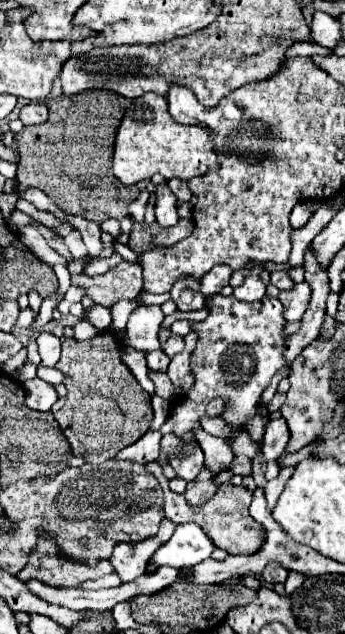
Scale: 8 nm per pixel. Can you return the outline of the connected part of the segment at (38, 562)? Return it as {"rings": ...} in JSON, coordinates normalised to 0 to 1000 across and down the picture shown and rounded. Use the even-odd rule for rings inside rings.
{"rings":[[[119,853],[119,866],[107,866],[107,872],[90,872],[78,894],[49,910],[67,920],[107,913],[148,926],[223,929],[229,920],[287,913],[328,901],[333,897],[316,885],[293,885],[270,897],[258,897],[252,891],[212,891],[212,885],[177,885],[177,879],[154,872],[154,860],[142,860],[142,853]]]}

